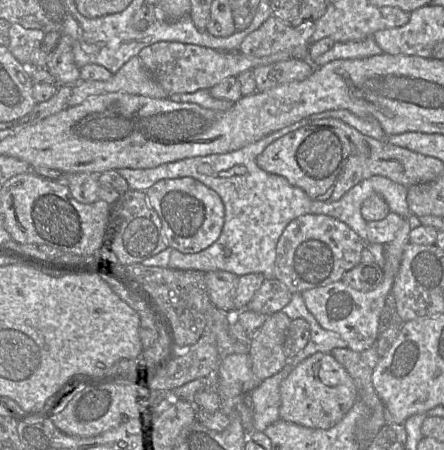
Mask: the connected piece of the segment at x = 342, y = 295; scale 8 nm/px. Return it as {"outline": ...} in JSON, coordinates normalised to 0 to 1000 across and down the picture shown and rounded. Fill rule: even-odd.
{"outline":[[[910,487],[887,531],[865,549],[863,622],[833,649],[806,647],[770,622],[732,636],[700,640],[678,649],[687,678],[721,724],[764,742],[779,758],[786,776],[813,782],[845,769],[863,729],[863,693],[872,660],[881,656],[890,613],[894,611],[914,547],[923,540],[926,504],[919,487]]]}

